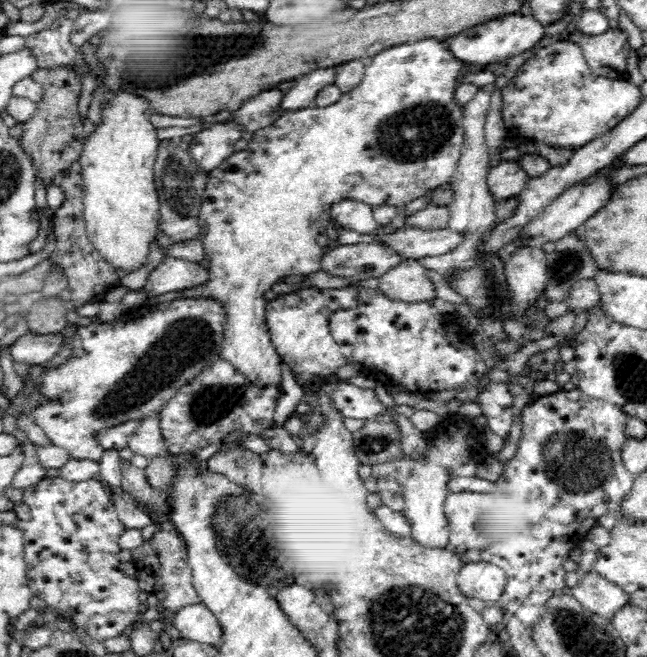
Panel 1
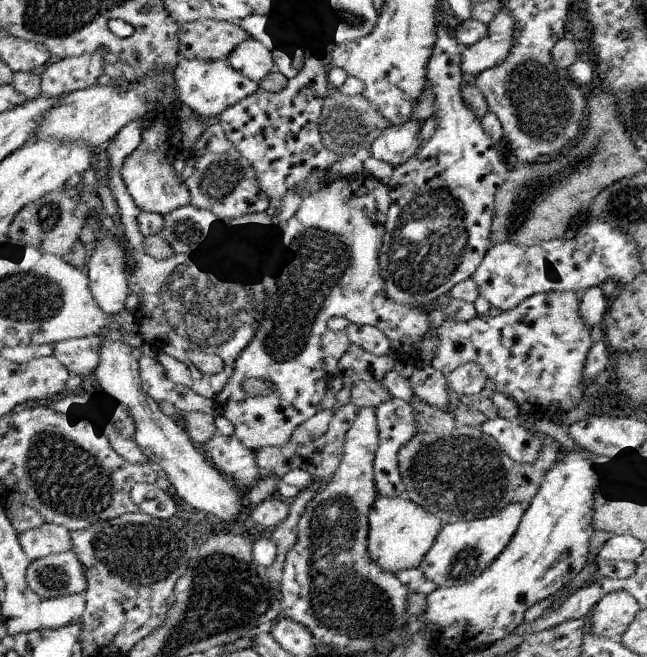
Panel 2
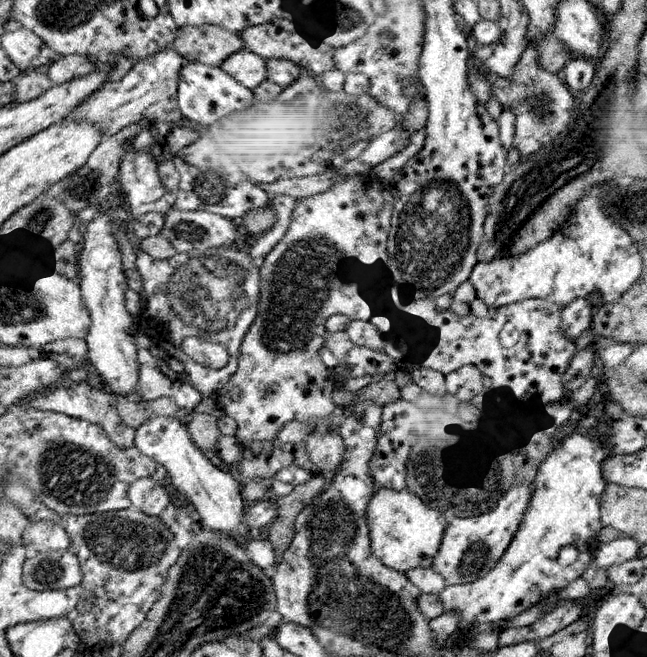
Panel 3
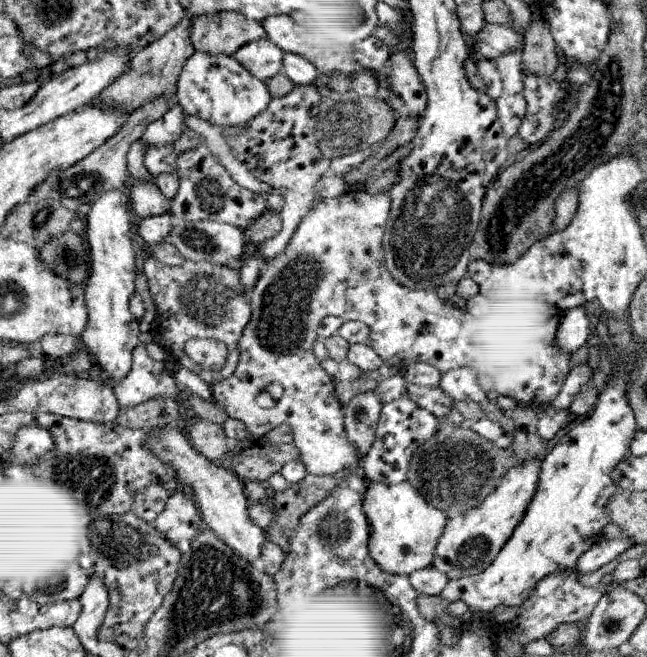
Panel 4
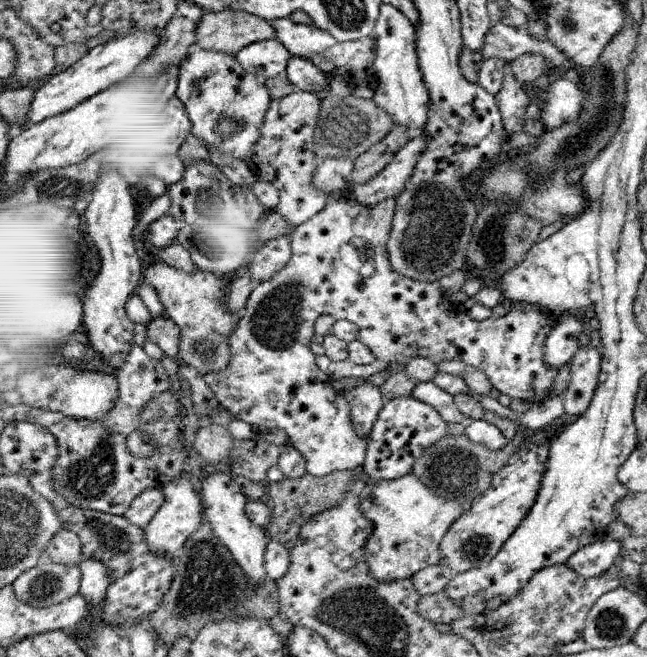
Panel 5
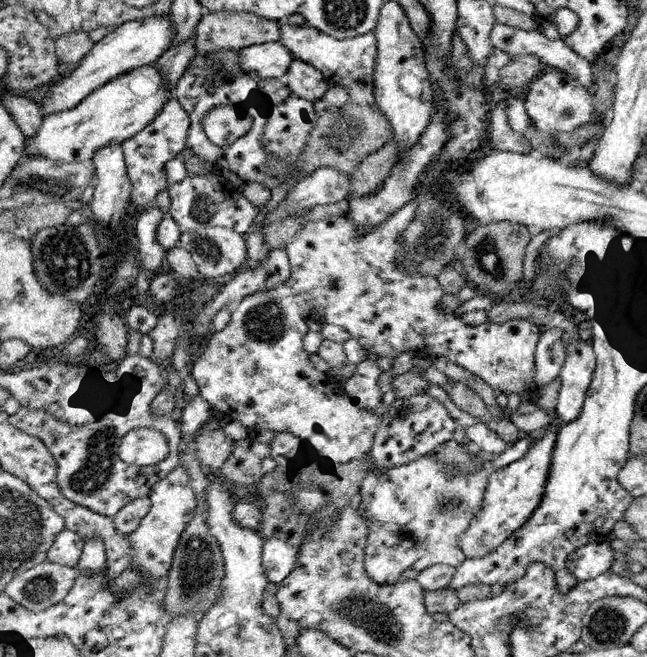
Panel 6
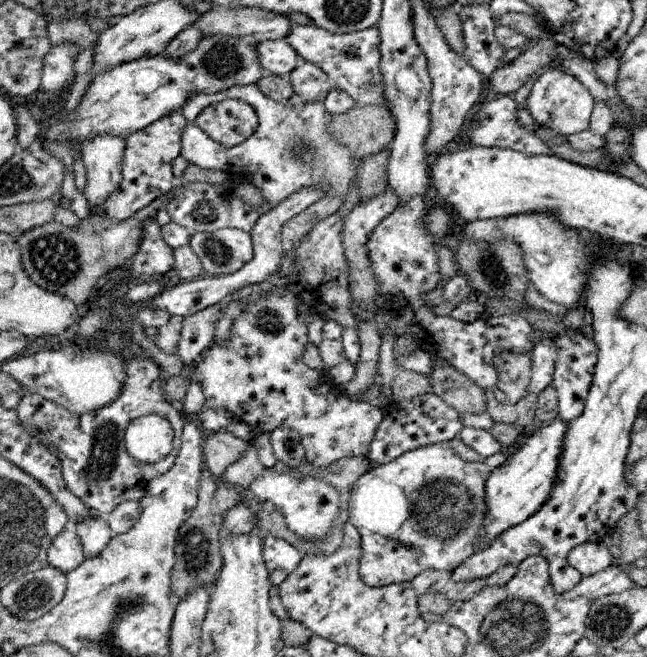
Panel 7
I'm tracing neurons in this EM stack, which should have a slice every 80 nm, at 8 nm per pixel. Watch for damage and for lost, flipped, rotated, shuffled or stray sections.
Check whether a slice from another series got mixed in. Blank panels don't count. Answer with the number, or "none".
1

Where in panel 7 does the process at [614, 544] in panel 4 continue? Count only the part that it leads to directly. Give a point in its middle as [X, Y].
[594, 557]

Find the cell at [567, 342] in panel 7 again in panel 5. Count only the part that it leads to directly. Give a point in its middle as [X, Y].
[586, 370]

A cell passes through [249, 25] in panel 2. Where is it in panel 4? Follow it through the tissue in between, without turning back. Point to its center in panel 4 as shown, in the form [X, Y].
[327, 55]

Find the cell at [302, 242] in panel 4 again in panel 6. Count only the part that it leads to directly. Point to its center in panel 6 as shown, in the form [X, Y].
[255, 372]

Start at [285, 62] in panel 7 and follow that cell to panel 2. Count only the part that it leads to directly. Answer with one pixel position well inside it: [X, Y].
[251, 59]

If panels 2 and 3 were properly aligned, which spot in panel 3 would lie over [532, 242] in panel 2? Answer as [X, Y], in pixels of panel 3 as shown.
[528, 245]

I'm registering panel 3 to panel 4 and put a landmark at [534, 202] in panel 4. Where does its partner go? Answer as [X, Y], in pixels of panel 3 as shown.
[531, 205]

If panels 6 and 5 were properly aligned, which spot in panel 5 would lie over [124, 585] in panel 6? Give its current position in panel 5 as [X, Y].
[125, 587]

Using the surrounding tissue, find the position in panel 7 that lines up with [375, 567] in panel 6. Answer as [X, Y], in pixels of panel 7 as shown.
[370, 572]

